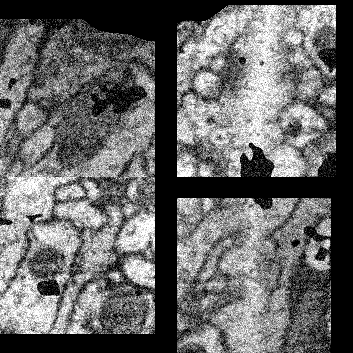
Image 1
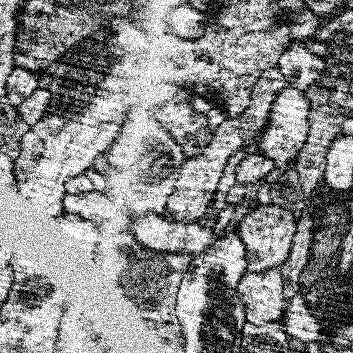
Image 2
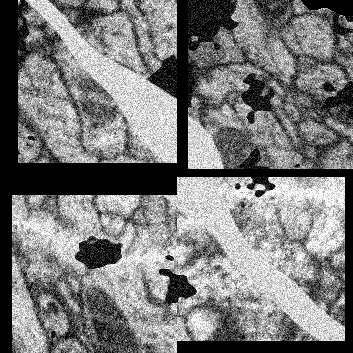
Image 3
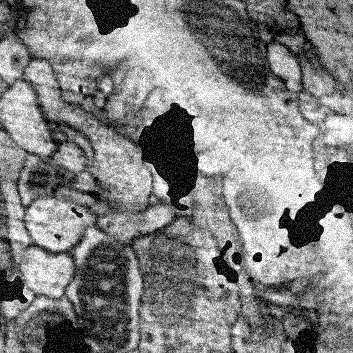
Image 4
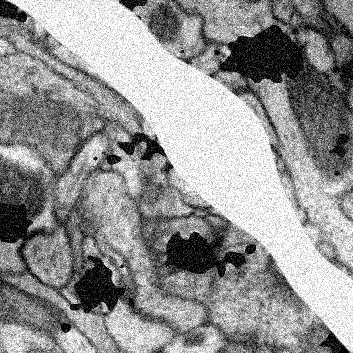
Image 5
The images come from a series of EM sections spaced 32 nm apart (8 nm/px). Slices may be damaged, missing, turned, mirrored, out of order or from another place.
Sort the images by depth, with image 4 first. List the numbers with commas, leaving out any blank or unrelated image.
4, 5, 1, 2, 3

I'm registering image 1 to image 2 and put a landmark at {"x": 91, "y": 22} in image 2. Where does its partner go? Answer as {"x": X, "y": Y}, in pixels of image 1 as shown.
{"x": 110, "y": 63}

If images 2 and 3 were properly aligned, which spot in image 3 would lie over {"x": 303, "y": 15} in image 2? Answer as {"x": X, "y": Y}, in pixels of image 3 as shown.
{"x": 331, "y": 291}

